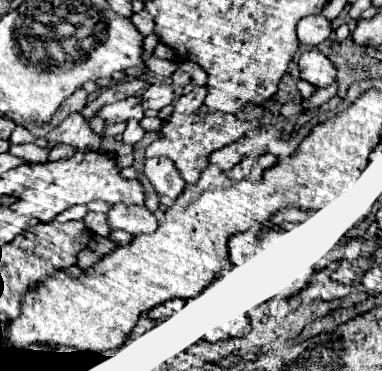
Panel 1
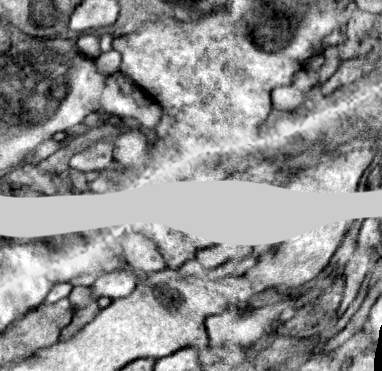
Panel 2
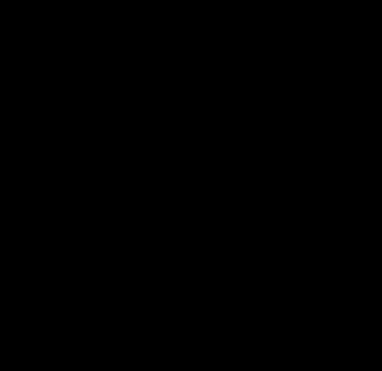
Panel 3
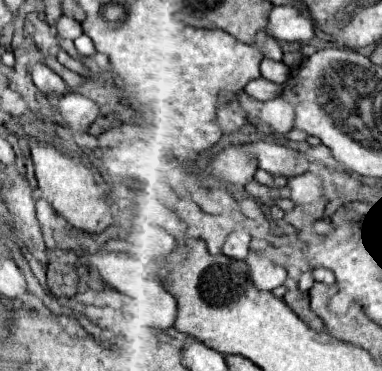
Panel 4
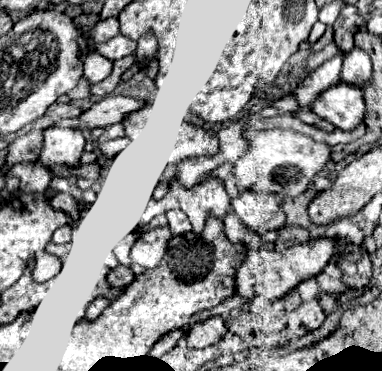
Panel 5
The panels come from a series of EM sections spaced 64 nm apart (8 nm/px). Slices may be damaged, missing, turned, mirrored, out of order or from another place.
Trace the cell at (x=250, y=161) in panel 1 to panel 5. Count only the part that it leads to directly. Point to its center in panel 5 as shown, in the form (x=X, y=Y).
(x=262, y=214)

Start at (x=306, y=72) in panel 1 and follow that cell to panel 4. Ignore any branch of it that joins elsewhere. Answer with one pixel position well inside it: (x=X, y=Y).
(x=78, y=112)

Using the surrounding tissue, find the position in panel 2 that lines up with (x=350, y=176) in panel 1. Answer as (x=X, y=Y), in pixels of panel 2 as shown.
(x=326, y=248)

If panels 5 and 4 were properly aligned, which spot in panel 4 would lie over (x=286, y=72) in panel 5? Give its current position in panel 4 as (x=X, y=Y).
(x=125, y=80)

